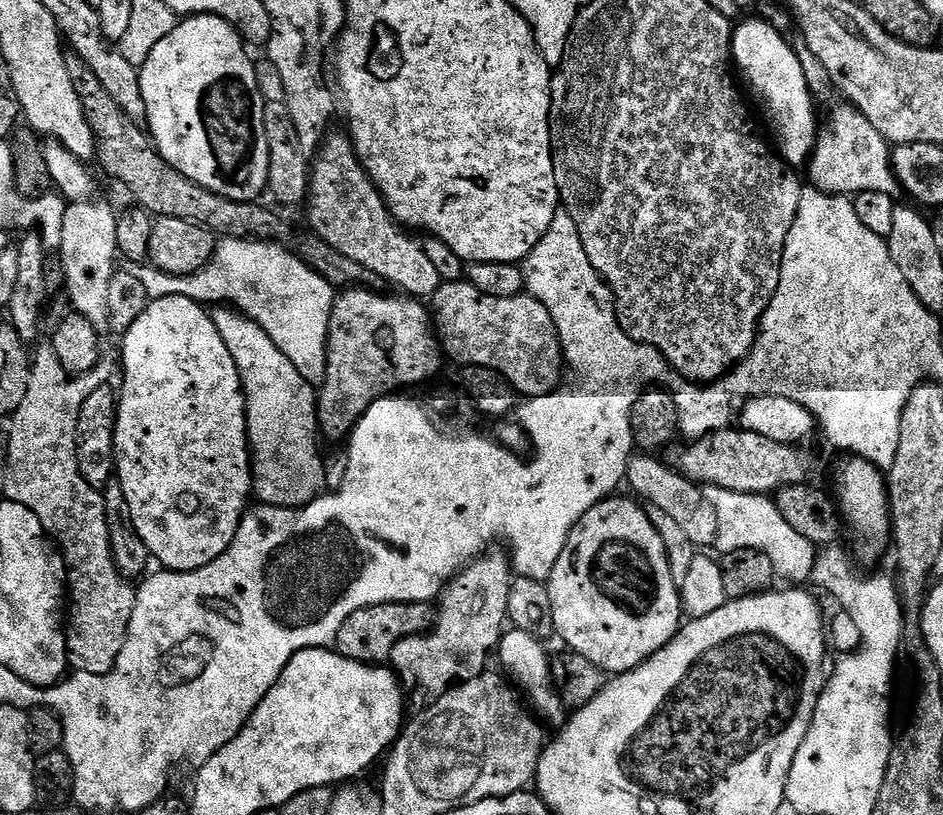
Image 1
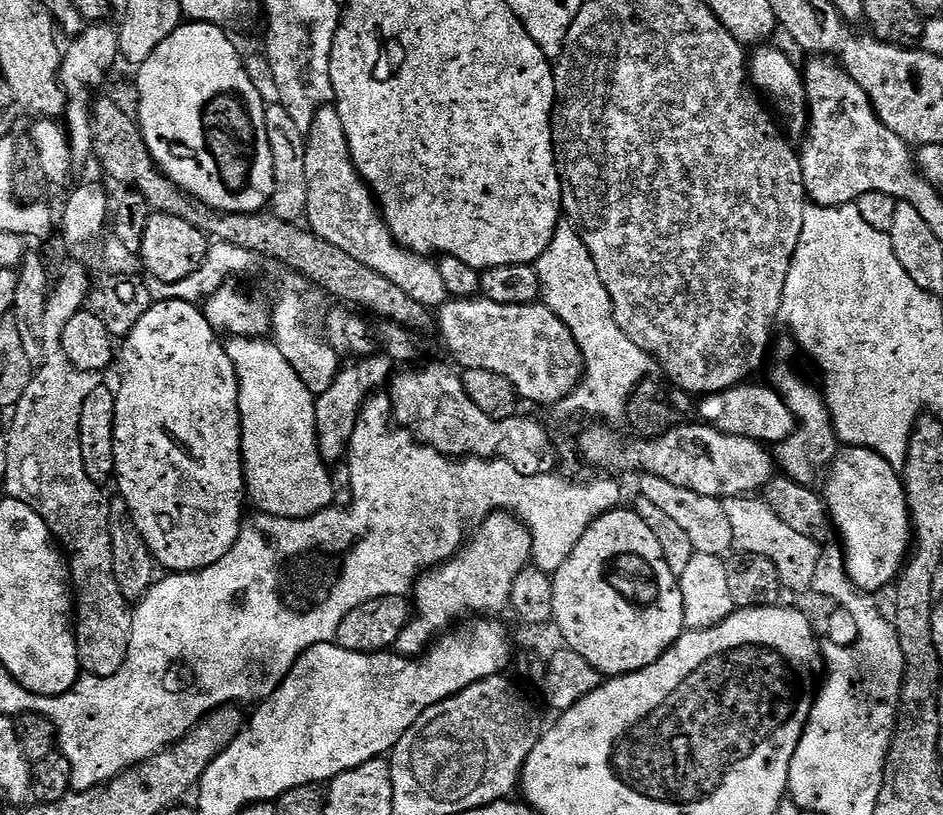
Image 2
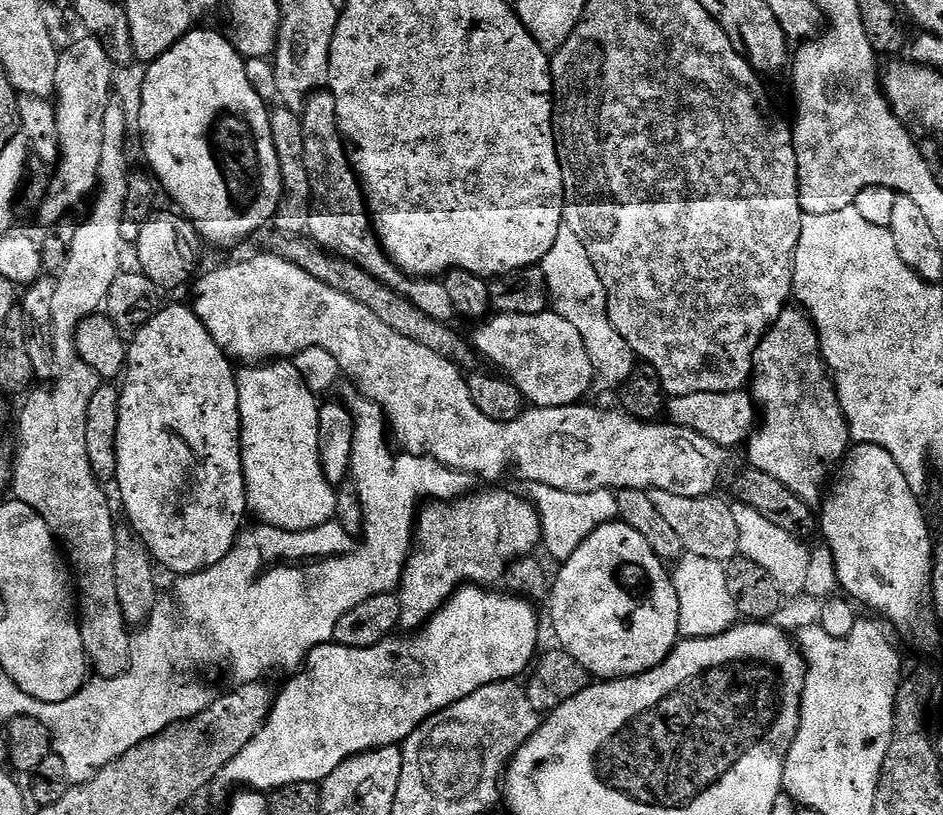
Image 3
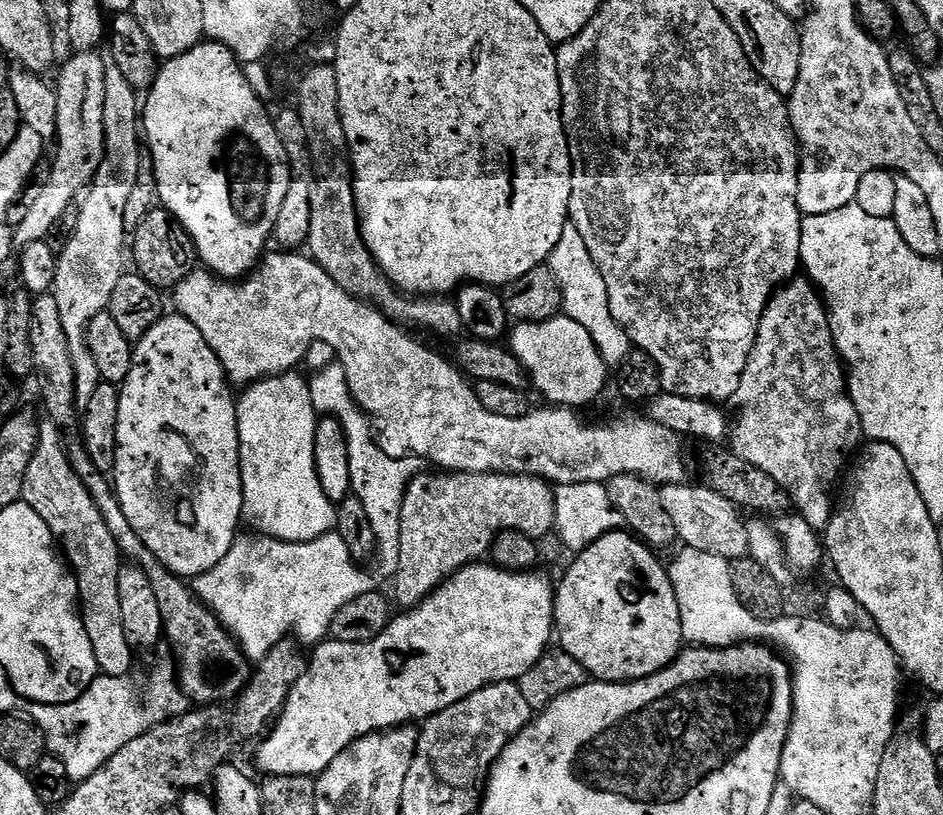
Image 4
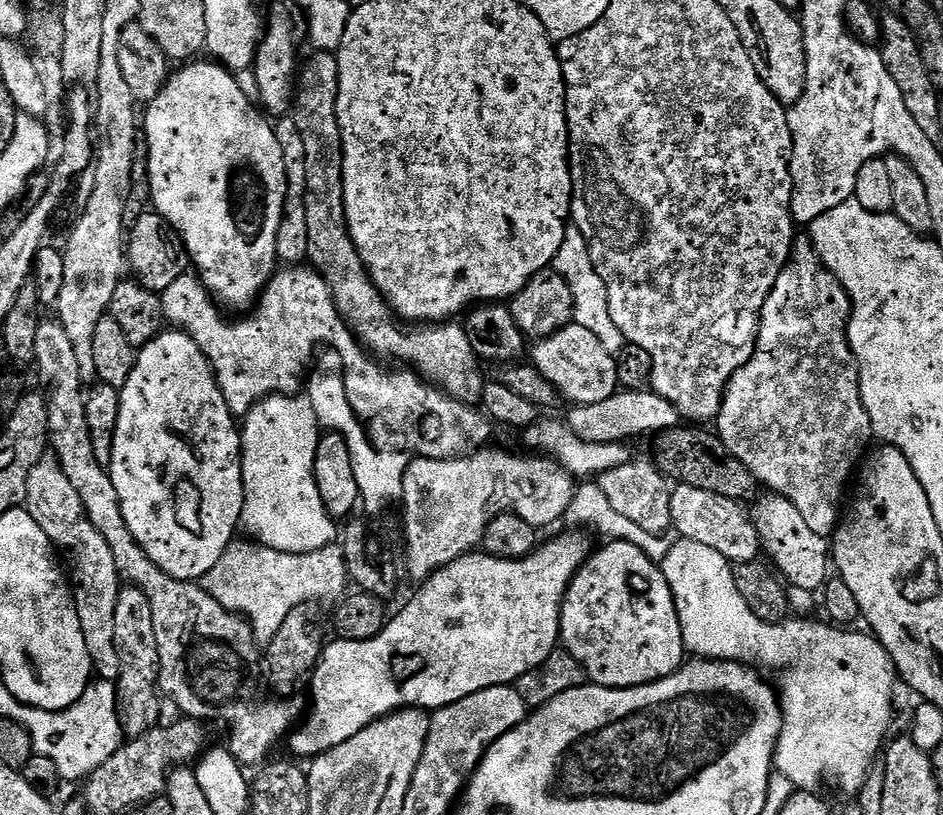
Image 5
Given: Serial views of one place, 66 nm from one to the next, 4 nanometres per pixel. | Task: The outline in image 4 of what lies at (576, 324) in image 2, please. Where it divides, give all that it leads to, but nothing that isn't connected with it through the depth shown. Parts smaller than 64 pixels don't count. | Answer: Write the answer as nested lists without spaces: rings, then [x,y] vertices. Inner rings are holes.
[[[569,222],[564,227],[562,238],[558,238],[558,246],[554,246],[554,250],[548,255],[546,266],[554,274],[554,278],[558,278],[564,303],[563,315],[574,318],[578,326],[583,326],[590,333],[605,364],[618,366],[633,351],[634,345],[624,333],[624,328],[618,326],[614,314],[610,314],[610,294],[606,290],[606,282],[602,282],[602,274],[598,266],[594,266],[594,258],[590,258],[590,250],[586,250],[582,234],[578,234],[578,226]]]

